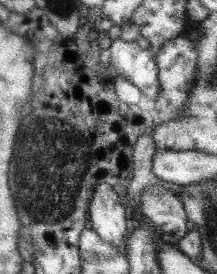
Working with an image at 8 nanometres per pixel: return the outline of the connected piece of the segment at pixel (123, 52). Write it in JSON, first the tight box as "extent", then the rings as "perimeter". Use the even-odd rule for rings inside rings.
{"extent":[109,38,160,101],"perimeter":[[[121,38],[114,39],[109,49],[109,61],[110,64],[115,67],[118,72],[118,76],[130,81],[139,91],[146,95],[147,98],[153,101],[159,93],[160,87],[157,83],[157,68],[154,60],[154,56],[149,49],[141,49],[134,42],[127,42],[121,40]]]}

